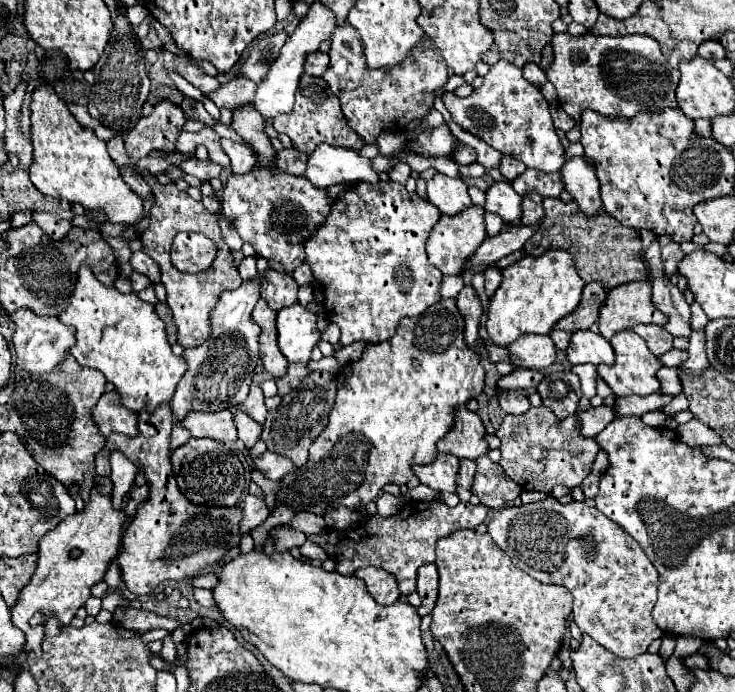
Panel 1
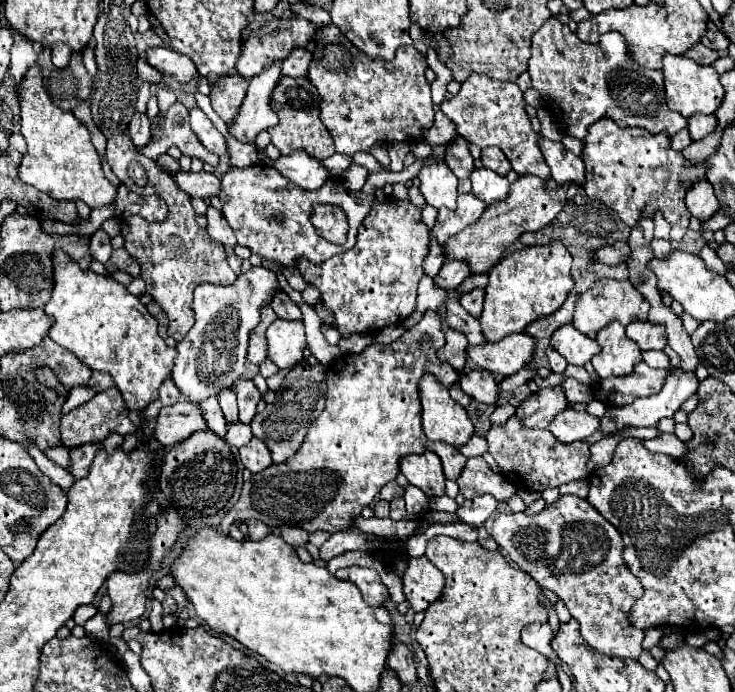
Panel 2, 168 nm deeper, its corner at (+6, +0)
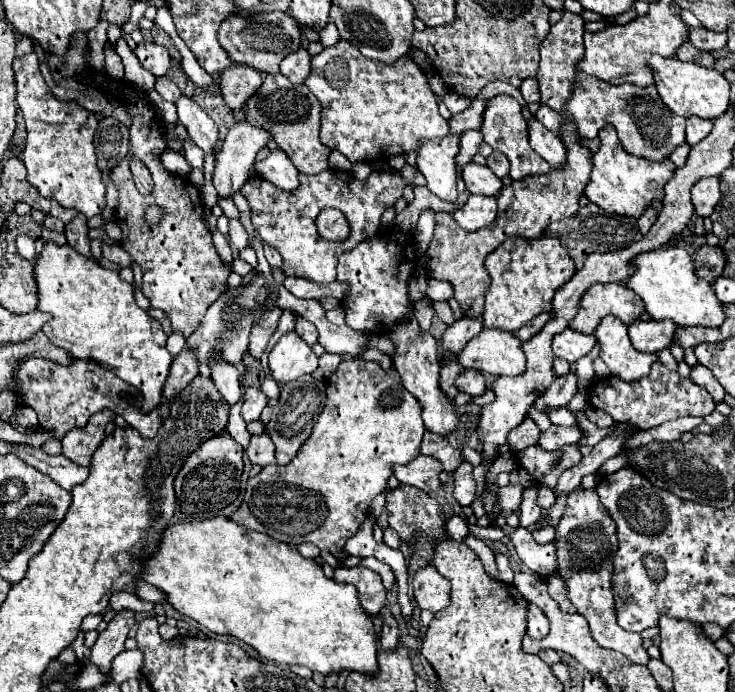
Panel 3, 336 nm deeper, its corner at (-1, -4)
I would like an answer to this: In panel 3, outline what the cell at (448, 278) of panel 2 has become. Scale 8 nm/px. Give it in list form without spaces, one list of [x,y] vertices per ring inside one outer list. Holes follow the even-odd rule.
[[[428,280],[428,290],[426,290],[426,296],[430,300],[450,300],[452,298],[452,284],[448,282],[442,282],[442,280]]]

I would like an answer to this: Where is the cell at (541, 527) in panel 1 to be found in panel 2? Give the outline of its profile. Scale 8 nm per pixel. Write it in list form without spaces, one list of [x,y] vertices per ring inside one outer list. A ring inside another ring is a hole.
[[[565,494],[537,514],[501,512],[493,520],[491,536],[523,572],[535,578],[541,588],[555,592],[565,602],[571,616],[581,624],[581,636],[591,648],[601,654],[619,658],[637,658],[641,654],[643,630],[629,624],[631,604],[635,604],[643,596],[641,582],[629,572],[629,566],[623,560],[625,544],[621,540],[621,534],[587,500]]]

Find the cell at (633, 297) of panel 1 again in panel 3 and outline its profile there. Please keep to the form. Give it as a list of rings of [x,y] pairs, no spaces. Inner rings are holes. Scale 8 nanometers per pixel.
[[[622,282],[594,284],[580,298],[580,308],[570,320],[570,328],[584,334],[592,334],[598,322],[608,314],[614,314],[624,324],[632,324],[642,312],[642,300],[634,292],[630,292]]]

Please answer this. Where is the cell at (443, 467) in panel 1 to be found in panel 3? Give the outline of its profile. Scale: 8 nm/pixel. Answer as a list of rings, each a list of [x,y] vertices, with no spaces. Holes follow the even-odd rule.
[[[416,456],[412,462],[404,464],[404,466],[398,466],[394,464],[394,476],[402,482],[402,484],[408,484],[408,486],[416,486],[424,492],[434,492],[440,488],[440,480],[438,480],[438,474],[442,472],[440,470],[440,462],[432,456]]]

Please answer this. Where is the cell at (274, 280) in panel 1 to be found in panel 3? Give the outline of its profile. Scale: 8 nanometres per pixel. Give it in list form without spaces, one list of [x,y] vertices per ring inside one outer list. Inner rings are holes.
[[[298,318],[298,320],[296,320],[296,332],[300,334],[300,338],[302,338],[308,346],[314,346],[314,344],[318,342],[318,332],[316,332],[316,328],[314,328],[308,320],[304,320],[304,318]]]

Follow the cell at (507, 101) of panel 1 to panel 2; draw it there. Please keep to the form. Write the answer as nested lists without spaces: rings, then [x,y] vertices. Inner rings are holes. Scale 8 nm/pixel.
[[[473,72],[473,76],[469,76],[463,82],[459,94],[447,98],[441,104],[441,112],[457,126],[457,134],[469,140],[471,144],[477,144],[479,148],[487,146],[501,148],[517,174],[533,174],[539,178],[549,178],[549,166],[543,160],[539,144],[541,134],[535,132],[531,126],[531,118],[525,110],[523,92],[519,90],[517,84],[489,80],[487,76]]]

